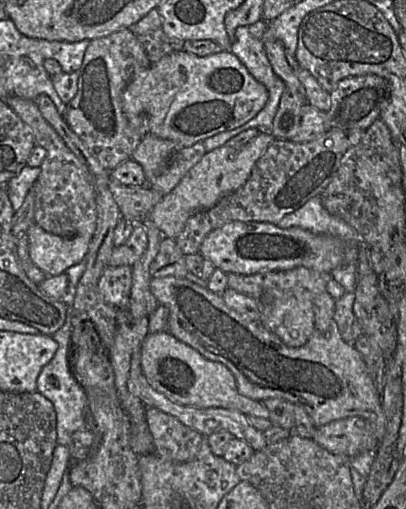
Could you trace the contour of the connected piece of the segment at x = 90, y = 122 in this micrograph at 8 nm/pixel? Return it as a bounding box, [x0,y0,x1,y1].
[63,29,152,171]

